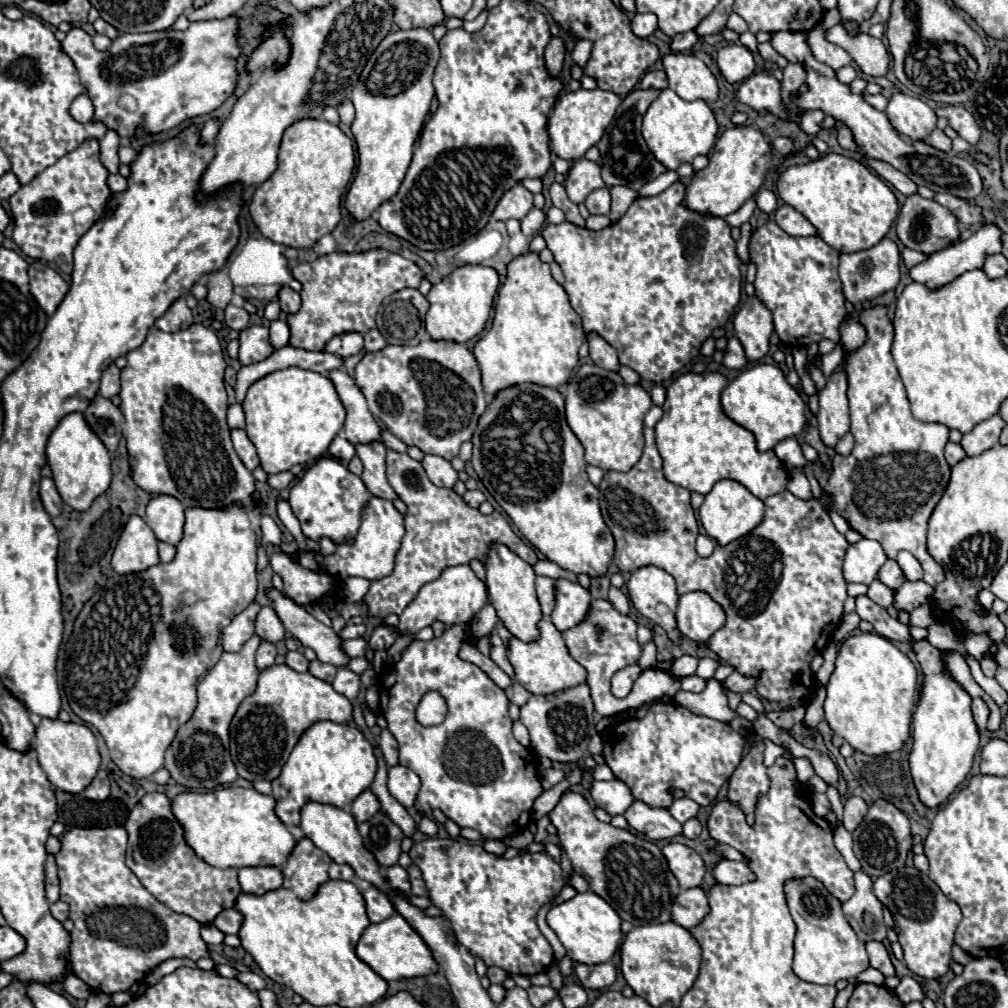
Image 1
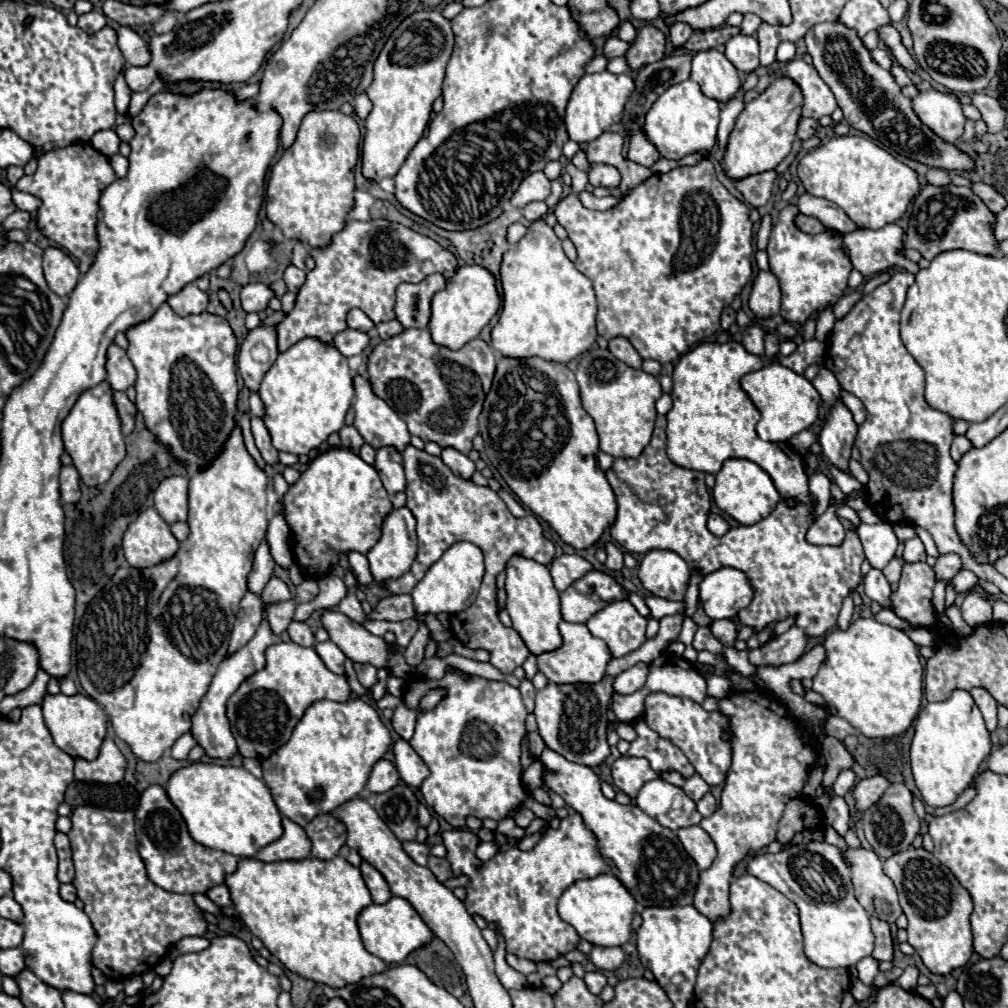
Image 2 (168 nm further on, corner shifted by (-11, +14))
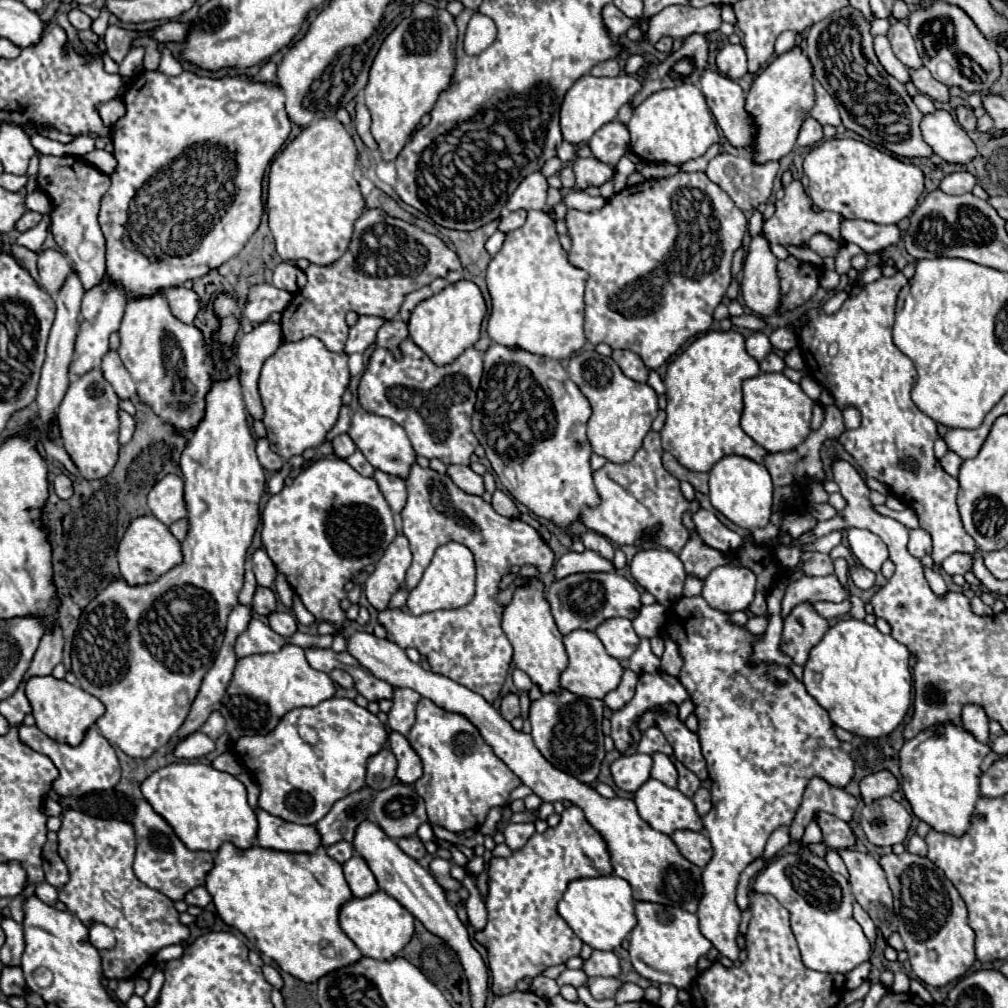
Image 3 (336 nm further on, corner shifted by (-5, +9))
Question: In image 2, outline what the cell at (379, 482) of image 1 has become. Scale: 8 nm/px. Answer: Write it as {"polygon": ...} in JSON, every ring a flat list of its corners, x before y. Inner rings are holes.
{"polygon":[[379,448,375,458,375,470,381,476,381,482,389,496,405,490,405,472,403,472,403,458,393,448]]}

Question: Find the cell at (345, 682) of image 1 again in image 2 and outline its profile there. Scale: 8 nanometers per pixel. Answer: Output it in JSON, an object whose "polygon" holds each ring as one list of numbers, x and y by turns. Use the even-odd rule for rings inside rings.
{"polygon":[[357,664,357,672,359,672,359,682,365,690,371,690,373,684,377,684,377,668,371,664]]}

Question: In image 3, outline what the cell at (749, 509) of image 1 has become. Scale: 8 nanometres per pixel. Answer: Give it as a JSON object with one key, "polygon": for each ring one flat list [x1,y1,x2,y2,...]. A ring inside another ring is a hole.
{"polygon":[[729,455,723,457,713,469,711,469,711,479,709,479,709,499,711,505,721,511,729,521,735,525,751,531,757,527,765,527,771,517,771,507,773,507,773,481,769,477,769,471,745,457,739,455]]}

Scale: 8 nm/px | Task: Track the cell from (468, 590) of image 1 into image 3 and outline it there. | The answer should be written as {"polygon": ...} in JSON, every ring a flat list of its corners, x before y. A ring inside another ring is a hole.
{"polygon":[[447,543,441,545,429,567,425,569,419,585,409,593,407,597,407,607,413,615,423,615,439,609,455,609,467,605,475,595,475,561,473,553,461,545,461,543]]}

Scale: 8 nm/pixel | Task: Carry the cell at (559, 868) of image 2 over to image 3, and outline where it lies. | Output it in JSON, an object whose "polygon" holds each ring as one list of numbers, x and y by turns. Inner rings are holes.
{"polygon":[[575,805,561,813,561,823,549,827,545,833,535,833,527,845,515,851,511,857,493,857,489,861,489,897,487,911,491,919,491,937,475,937,489,951,489,971,493,979,493,993,503,995,515,991,515,983,525,977,537,977,543,969,551,965,561,965,569,957,579,955,583,941,571,931,571,927,557,913,557,903,563,897,567,885,575,879,585,877,605,877,613,871,609,861,609,851,603,837,587,823,583,811]]}

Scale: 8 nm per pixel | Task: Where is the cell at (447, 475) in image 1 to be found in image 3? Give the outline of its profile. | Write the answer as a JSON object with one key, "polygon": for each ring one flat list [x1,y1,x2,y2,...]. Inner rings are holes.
{"polygon":[[447,465,447,475,465,493,481,495,485,491,483,489,483,477,477,475,469,465]]}

